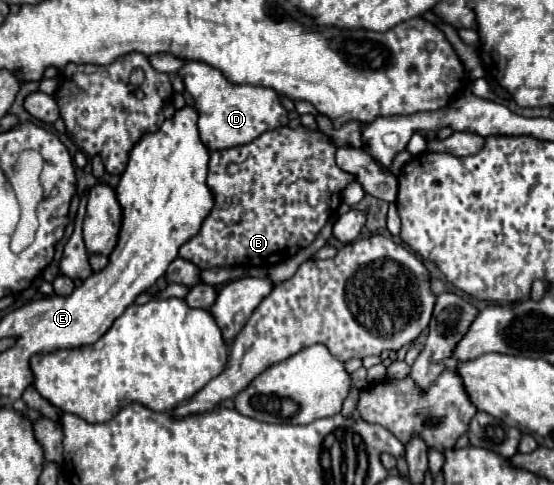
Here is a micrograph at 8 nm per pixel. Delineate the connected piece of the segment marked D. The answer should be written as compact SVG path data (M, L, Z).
M187 61L179 75L187 93L195 99L195 109L199 113L199 135L211 151L251 143L261 133L287 125L287 111L283 109L275 89L261 85L235 85L227 81L219 69L201 61Z

